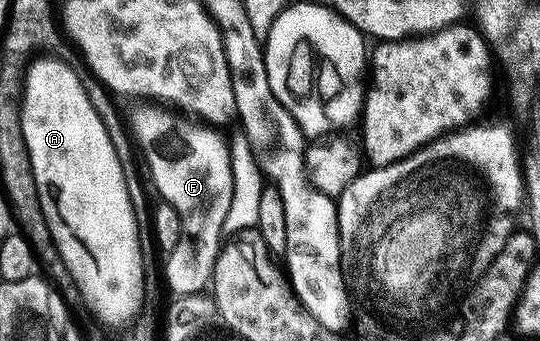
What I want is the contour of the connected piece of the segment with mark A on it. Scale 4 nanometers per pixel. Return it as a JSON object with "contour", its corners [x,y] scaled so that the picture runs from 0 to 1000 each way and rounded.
{"contour":[[[69,173],[63,185],[59,176],[48,194],[35,311],[43,413],[57,460],[76,610],[130,821],[139,842],[143,830],[159,894],[183,933],[244,938],[272,877],[265,754],[257,730],[252,628],[243,578],[235,578],[235,531],[228,531],[228,484],[220,484],[220,460],[213,460],[213,431],[206,425],[191,340],[178,328],[154,232],[150,243],[148,226],[113,173]]]}

